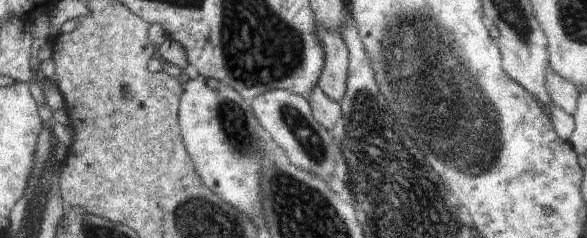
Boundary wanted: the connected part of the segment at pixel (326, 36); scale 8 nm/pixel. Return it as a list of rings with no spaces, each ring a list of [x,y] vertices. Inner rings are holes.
[[[318,23],[316,25],[319,29],[320,43],[326,52],[326,65],[324,65],[318,86],[329,98],[338,102],[346,95],[346,84],[350,77],[348,47],[338,32],[329,30]]]

